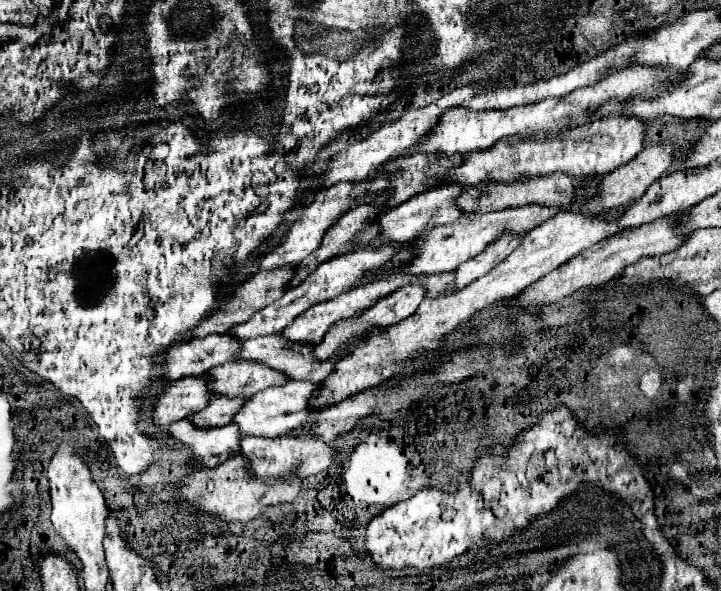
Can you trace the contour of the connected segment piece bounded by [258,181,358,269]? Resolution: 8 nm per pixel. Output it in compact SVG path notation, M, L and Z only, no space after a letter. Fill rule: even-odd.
M340 181L340 183L334 183L330 187L324 187L324 189L318 189L316 195L314 195L314 201L304 209L304 213L300 215L300 219L290 227L284 243L280 247L276 247L274 251L270 251L260 263L258 267L260 269L274 269L274 267L282 267L282 263L300 263L304 257L308 257L310 253L314 253L320 243L322 243L322 237L326 235L326 231L346 213L352 209L352 205L358 201L358 197L352 197L352 191L356 189L358 183L354 181Z

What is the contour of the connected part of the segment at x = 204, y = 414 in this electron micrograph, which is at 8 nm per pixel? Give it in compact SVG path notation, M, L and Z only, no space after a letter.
M216 395L206 409L190 415L188 419L194 421L198 427L224 427L224 425L232 423L234 415L240 411L240 407L244 403L246 403L244 397Z

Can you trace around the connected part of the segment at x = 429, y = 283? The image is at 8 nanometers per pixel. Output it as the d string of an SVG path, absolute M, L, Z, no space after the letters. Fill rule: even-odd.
M446 271L446 273L434 273L434 275L420 275L420 277L412 277L412 283L418 283L424 287L426 297L434 299L438 295L444 295L446 291L454 291L456 289L456 271Z

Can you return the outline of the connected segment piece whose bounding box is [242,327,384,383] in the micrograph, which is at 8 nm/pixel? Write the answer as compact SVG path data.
M374 327L374 329L370 329L366 335L350 339L348 343L340 345L338 351L336 351L332 357L328 357L326 361L316 361L316 355L314 355L314 347L316 347L316 345L314 345L314 343L290 343L288 339L284 339L284 335L282 335L282 331L280 331L280 333L274 333L274 335L262 335L262 337L254 337L254 339L246 339L246 341L244 341L242 359L258 359L258 361L262 361L262 363L266 363L266 365L270 365L270 367L282 371L282 373L288 373L292 379L302 379L302 381L318 383L318 381L326 379L326 377L336 369L336 363L338 363L344 355L348 355L354 347L366 343L372 335L382 333L382 331L384 331L384 329Z

